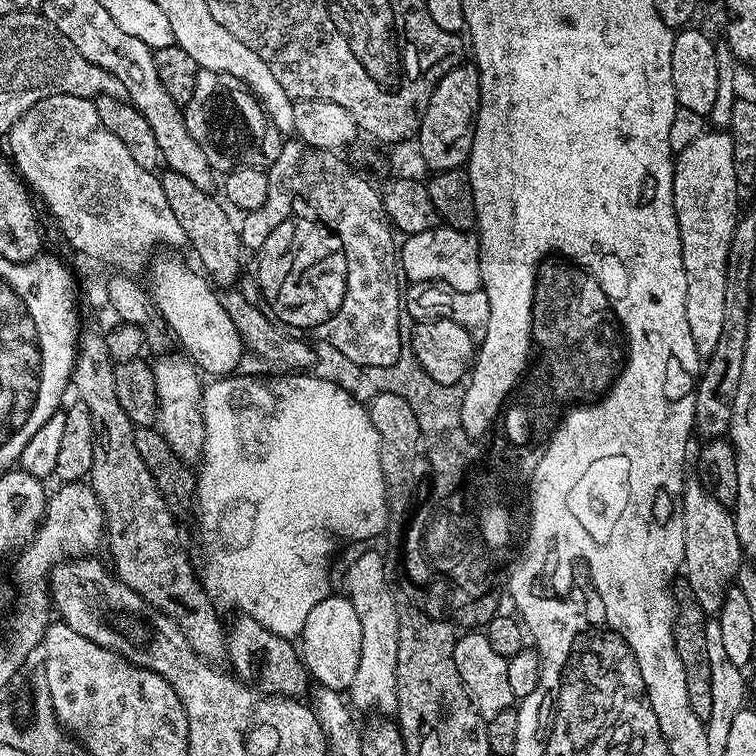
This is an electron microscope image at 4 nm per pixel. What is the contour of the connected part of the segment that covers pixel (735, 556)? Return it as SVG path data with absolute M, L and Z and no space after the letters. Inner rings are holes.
M699 482L684 485L684 563L683 579L688 581L696 605L706 614L719 613L724 596L733 587L736 571L742 563L738 530L729 509L712 497L711 492Z

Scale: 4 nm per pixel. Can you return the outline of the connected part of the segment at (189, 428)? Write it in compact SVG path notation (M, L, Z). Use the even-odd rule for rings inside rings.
M157 355L157 360L152 364L152 377L160 403L155 427L164 435L166 442L170 442L170 450L174 450L174 454L178 454L178 458L182 458L185 464L192 466L204 454L204 419L200 413L201 373L187 355L168 355Z

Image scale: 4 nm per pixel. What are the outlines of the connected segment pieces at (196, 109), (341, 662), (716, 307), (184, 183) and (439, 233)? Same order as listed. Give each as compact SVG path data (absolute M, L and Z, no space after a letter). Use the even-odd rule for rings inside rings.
M201 68L198 74L198 86L194 86L194 94L190 102L183 105L186 118L186 130L190 130L190 138L202 146L206 154L206 162L220 174L233 172L236 168L271 168L280 153L282 134L274 126L274 122L264 113L264 107L256 99L255 94L248 89L234 74L222 74L218 70Z
M330 594L306 618L306 626L298 637L298 649L303 657L304 664L308 667L308 675L319 687L329 688L338 693L351 689L354 674L358 670L358 658L362 654L362 622L358 622L358 614L349 602L347 595Z
M705 130L686 150L675 157L674 190L672 201L678 218L678 230L682 238L682 262L686 266L686 322L690 322L690 335L701 358L714 354L718 338L721 337L722 318L725 317L725 291L727 280L728 251L737 221L742 216L740 192L742 188L734 170L734 146L727 131Z
M171 170L165 173L160 176L160 185L166 194L166 202L170 202L170 210L174 210L178 226L182 226L185 241L189 245L192 243L192 248L200 259L199 267L203 275L216 286L235 285L235 280L240 276L240 248L242 249L237 221L228 217L229 209L219 199L216 201L212 192L198 190L198 186L194 186L190 178L182 178L182 174Z
M447 226L414 234L399 245L398 268L405 277L408 275L409 281L432 280L436 284L454 286L454 290L481 290L480 237L475 231L463 232Z

